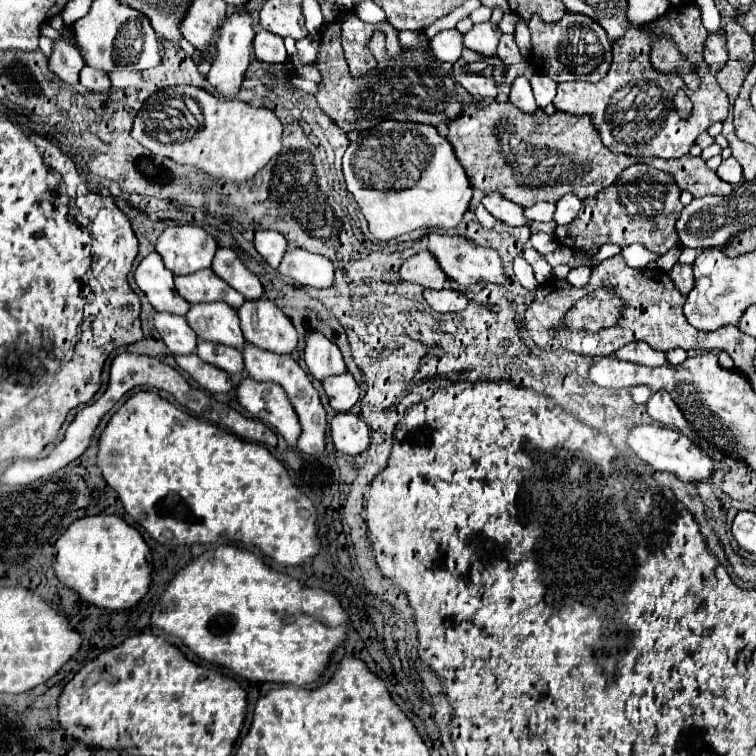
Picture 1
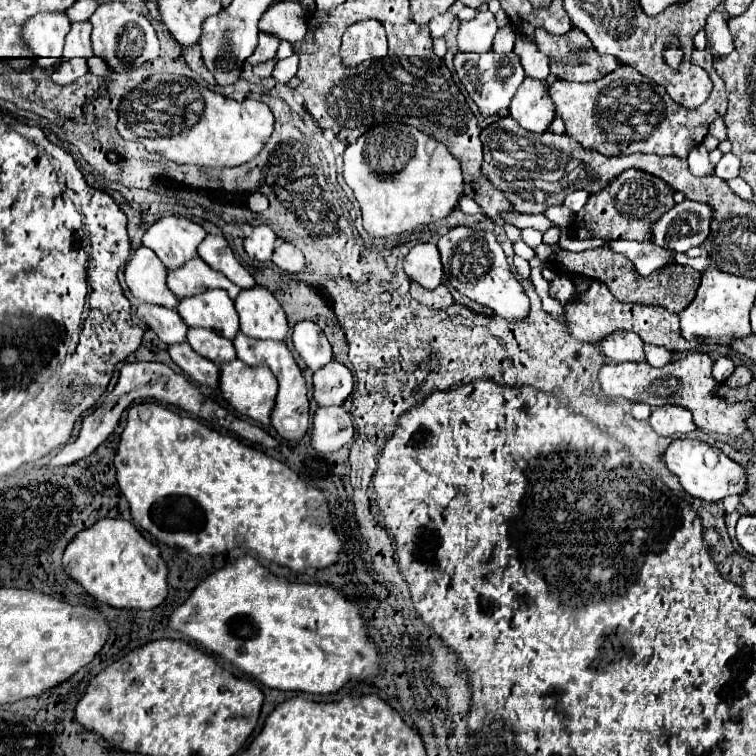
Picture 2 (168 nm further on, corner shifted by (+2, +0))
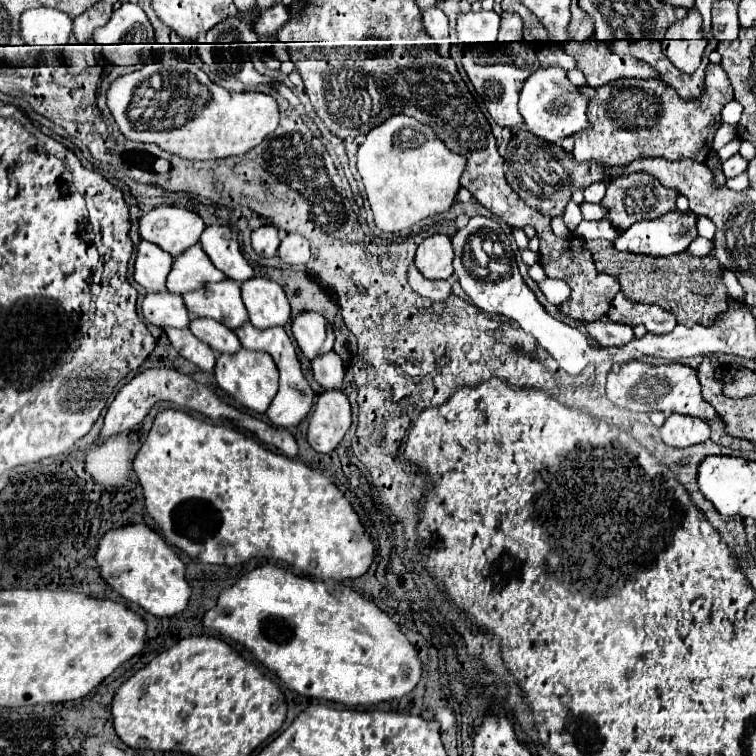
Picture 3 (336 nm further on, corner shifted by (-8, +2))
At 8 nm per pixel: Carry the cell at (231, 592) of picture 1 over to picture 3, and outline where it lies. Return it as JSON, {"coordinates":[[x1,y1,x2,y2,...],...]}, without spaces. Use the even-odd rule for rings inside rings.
{"coordinates":[[273,564,259,566,223,590,219,602,203,618,203,626,217,630,221,636,247,646,255,658,275,672,291,690,309,696,339,702,345,706,375,706,407,696,421,680,421,660,403,636,397,624,371,600,353,588,331,582,311,580]]}

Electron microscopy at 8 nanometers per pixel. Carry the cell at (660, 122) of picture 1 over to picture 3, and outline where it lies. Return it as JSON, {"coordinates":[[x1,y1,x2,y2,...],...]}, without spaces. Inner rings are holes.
{"coordinates":[[709,64,707,76,705,76,705,88,699,98,683,100,675,90,671,90,661,80,619,80,611,82,601,88,579,88,581,94,589,96,589,128,575,134,575,148,573,158,575,162,595,162,599,166,605,166,603,172,609,174,609,168,623,168,629,166,633,160,641,158,665,158,665,160,683,160,691,158,695,162,705,162,712,149,713,137,721,124,721,110,727,102,733,100,731,82,725,74,725,70,717,64]]}

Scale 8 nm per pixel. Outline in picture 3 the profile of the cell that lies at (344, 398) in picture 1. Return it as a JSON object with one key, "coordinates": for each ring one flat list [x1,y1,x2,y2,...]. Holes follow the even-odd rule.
{"coordinates":[[335,352,323,354,319,358,313,358,311,360,311,370,313,370,315,380,325,390,341,388,341,382,343,382,343,376,345,376,345,364]]}

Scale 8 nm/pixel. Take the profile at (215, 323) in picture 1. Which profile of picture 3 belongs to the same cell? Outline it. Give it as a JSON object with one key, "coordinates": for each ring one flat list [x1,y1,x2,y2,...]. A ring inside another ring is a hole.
{"coordinates":[[223,280,219,284,207,284,199,290,183,294,187,310,197,318,213,318,235,330,249,320,245,304,241,302,239,284,235,280]]}

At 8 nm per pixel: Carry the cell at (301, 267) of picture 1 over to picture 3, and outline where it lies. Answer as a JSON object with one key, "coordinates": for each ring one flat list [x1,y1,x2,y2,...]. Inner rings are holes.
{"coordinates":[[287,234,279,244,279,258,291,266,303,266,309,260,309,242,301,234]]}

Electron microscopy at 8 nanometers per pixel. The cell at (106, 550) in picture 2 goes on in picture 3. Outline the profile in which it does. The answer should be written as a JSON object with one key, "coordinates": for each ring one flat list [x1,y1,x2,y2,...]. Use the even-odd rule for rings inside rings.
{"coordinates":[[133,524,107,532,99,542,95,558,107,584,127,602,141,606,145,612,157,618,171,618,187,608,191,588,185,582,185,564,149,526]]}

